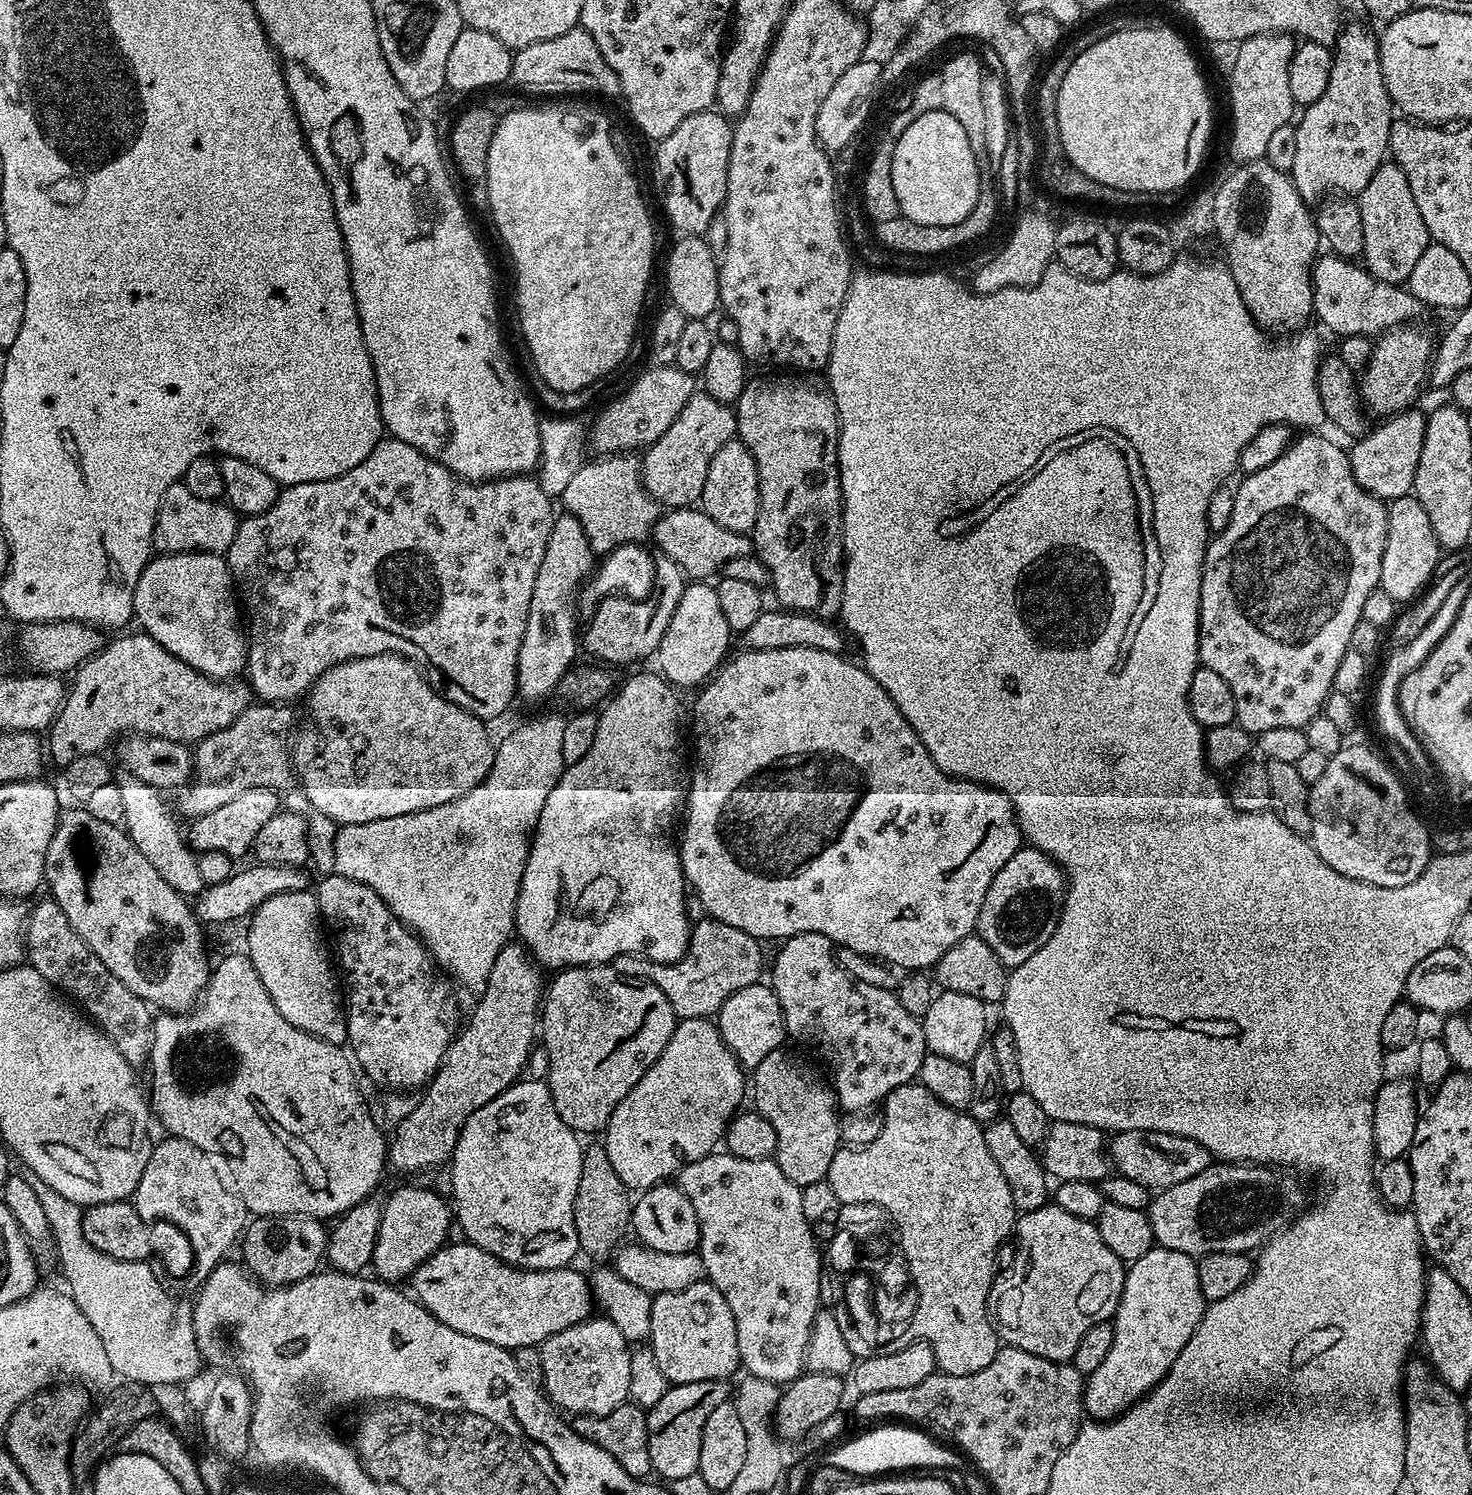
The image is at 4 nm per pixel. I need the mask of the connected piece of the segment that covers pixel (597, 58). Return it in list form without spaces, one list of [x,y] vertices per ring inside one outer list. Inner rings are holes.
[[[582,27],[571,28],[558,38],[546,38],[546,42],[534,42],[525,48],[515,49],[512,58],[511,83],[520,88],[529,88],[532,92],[549,92],[549,97],[556,98],[559,92],[597,92],[600,96],[621,95],[620,83],[610,70],[598,42]]]

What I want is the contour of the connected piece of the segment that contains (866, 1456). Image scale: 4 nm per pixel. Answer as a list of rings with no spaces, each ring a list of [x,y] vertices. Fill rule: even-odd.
[[[906,1424],[873,1428],[876,1428],[873,1432],[864,1432],[861,1436],[854,1437],[853,1440],[845,1439],[843,1442],[837,1443],[832,1448],[833,1452],[826,1456],[827,1463],[842,1469],[845,1474],[857,1472],[860,1475],[857,1477],[860,1478],[872,1478],[877,1474],[892,1474],[895,1473],[892,1472],[894,1470],[908,1468],[924,1470],[930,1467],[958,1468],[961,1465],[961,1455],[955,1449],[952,1451],[942,1446],[922,1433],[924,1431],[921,1429]]]

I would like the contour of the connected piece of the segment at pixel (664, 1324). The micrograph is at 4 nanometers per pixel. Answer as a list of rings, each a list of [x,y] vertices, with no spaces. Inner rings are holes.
[[[711,1282],[686,1286],[686,1290],[653,1296],[650,1330],[652,1331],[651,1350],[669,1385],[707,1380],[727,1381],[728,1376],[734,1375],[736,1368],[738,1372],[741,1367],[734,1314],[730,1314],[730,1306],[726,1306],[726,1298],[722,1298],[722,1294]]]

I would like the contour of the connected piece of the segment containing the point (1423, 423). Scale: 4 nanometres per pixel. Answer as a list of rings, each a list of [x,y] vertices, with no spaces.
[[[1413,406],[1407,412],[1389,416],[1376,429],[1359,437],[1350,448],[1352,473],[1367,492],[1379,496],[1385,502],[1397,500],[1412,492],[1412,483],[1418,470],[1418,458],[1422,458],[1422,446],[1426,438],[1427,415]]]

